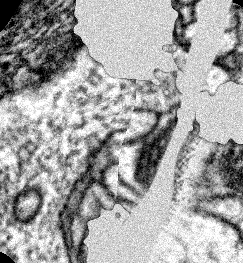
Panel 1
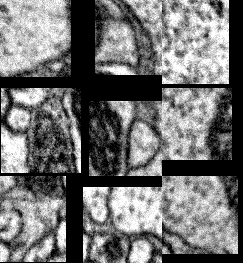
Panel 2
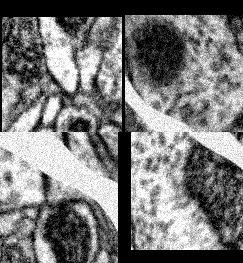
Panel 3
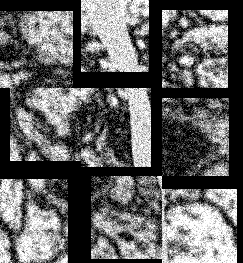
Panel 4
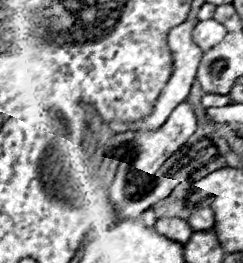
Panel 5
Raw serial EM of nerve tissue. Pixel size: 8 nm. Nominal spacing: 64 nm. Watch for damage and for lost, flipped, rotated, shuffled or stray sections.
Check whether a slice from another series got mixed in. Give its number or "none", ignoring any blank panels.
4

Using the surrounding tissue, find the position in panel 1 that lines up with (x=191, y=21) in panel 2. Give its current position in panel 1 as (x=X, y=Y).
(x=8, y=179)

